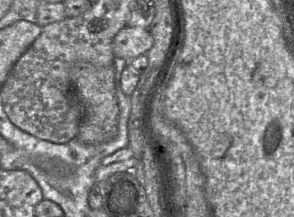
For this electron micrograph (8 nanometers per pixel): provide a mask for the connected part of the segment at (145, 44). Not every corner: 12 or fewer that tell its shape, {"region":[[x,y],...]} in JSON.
{"region":[[126,26],[113,41],[114,57],[130,62],[153,46],[148,28]]}

